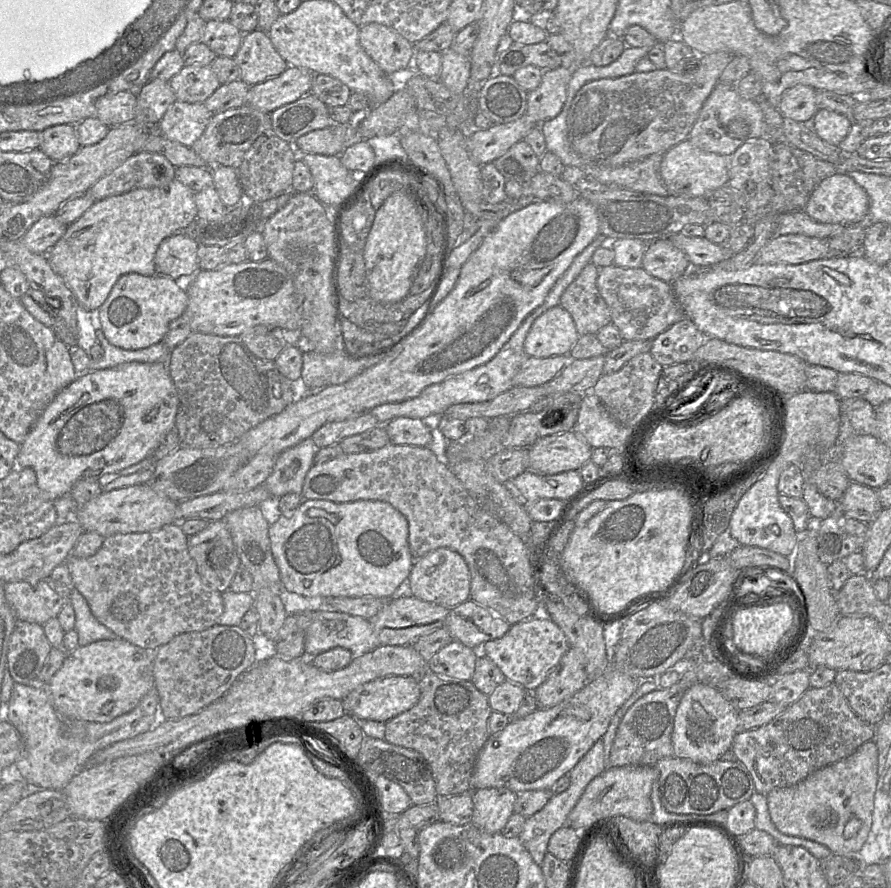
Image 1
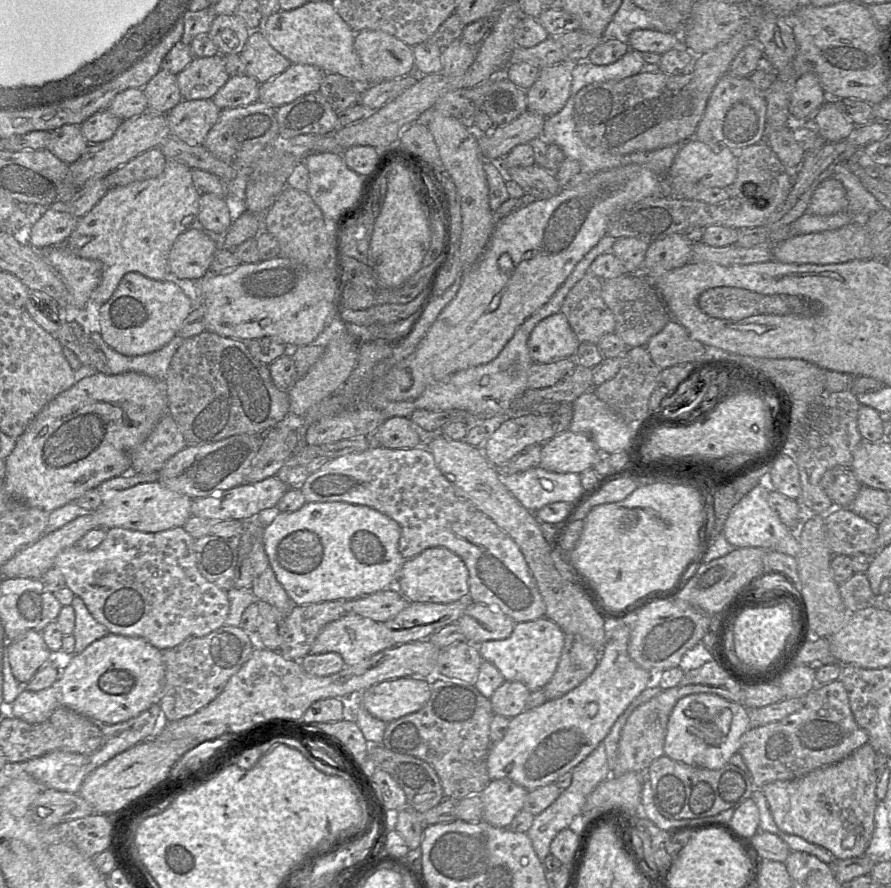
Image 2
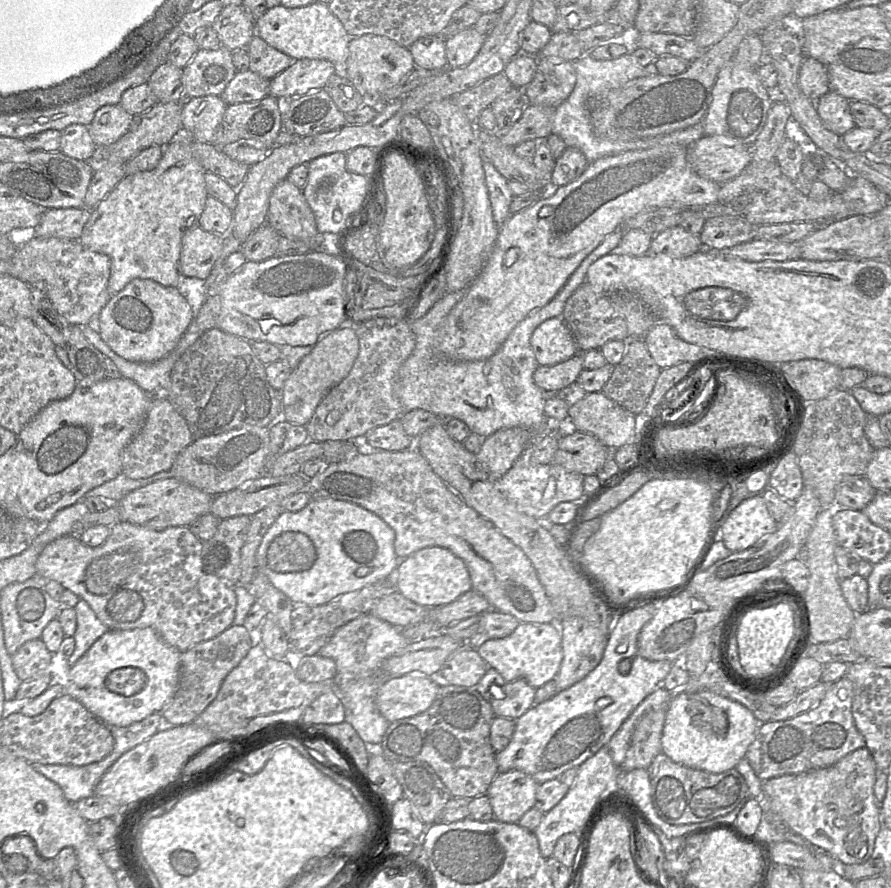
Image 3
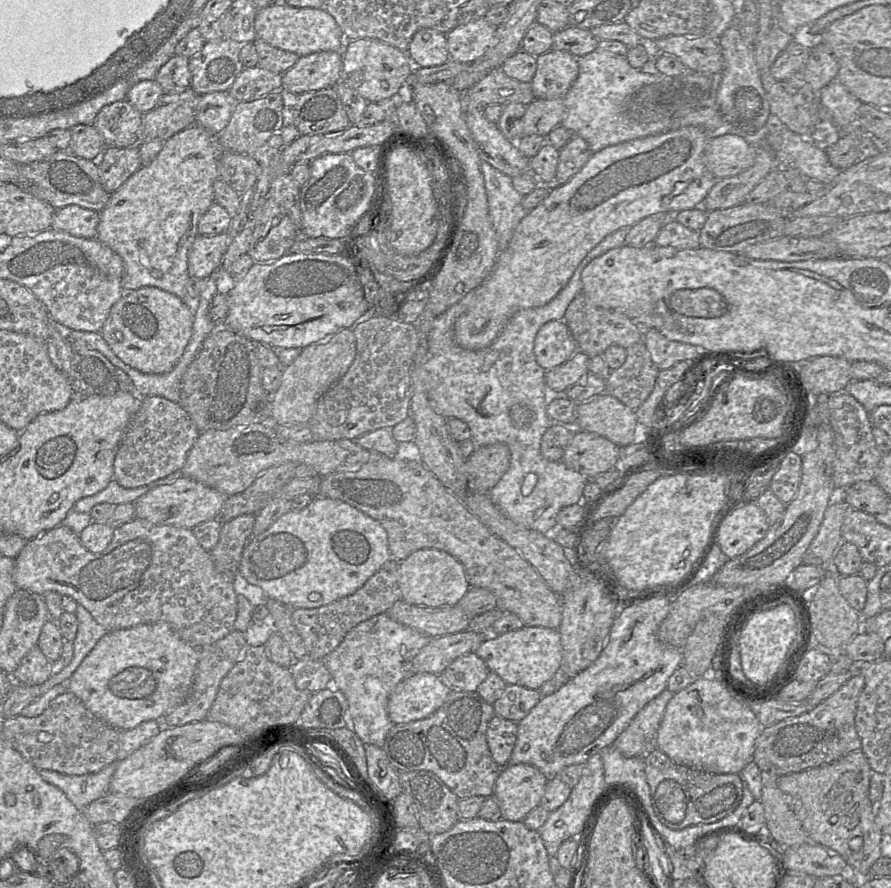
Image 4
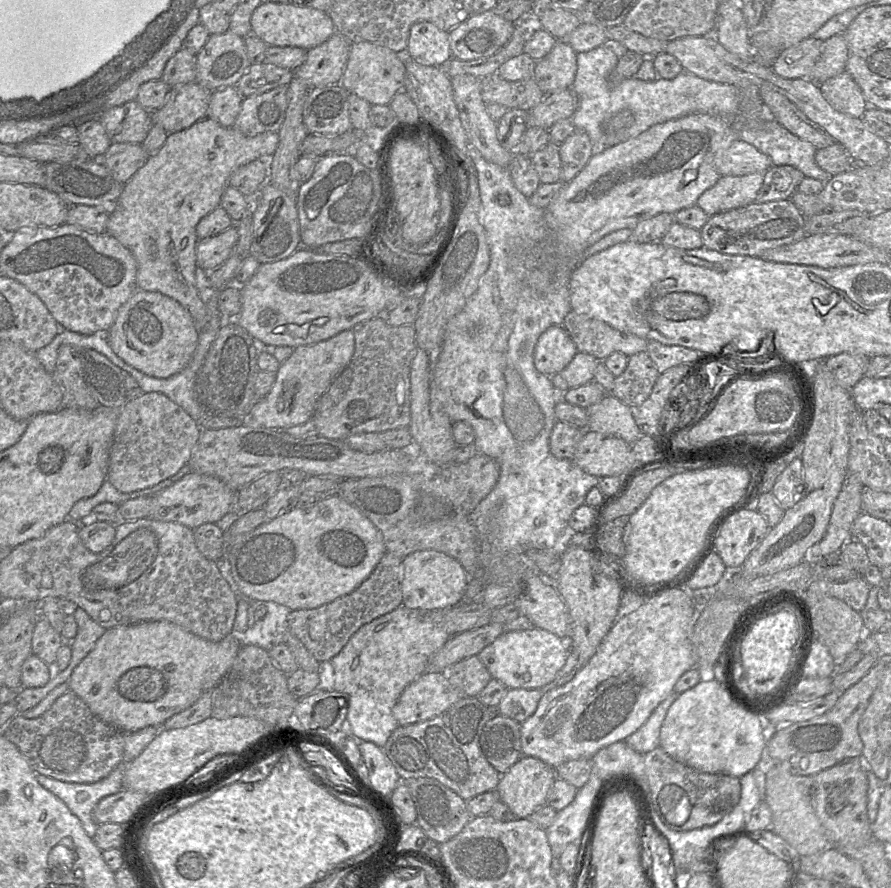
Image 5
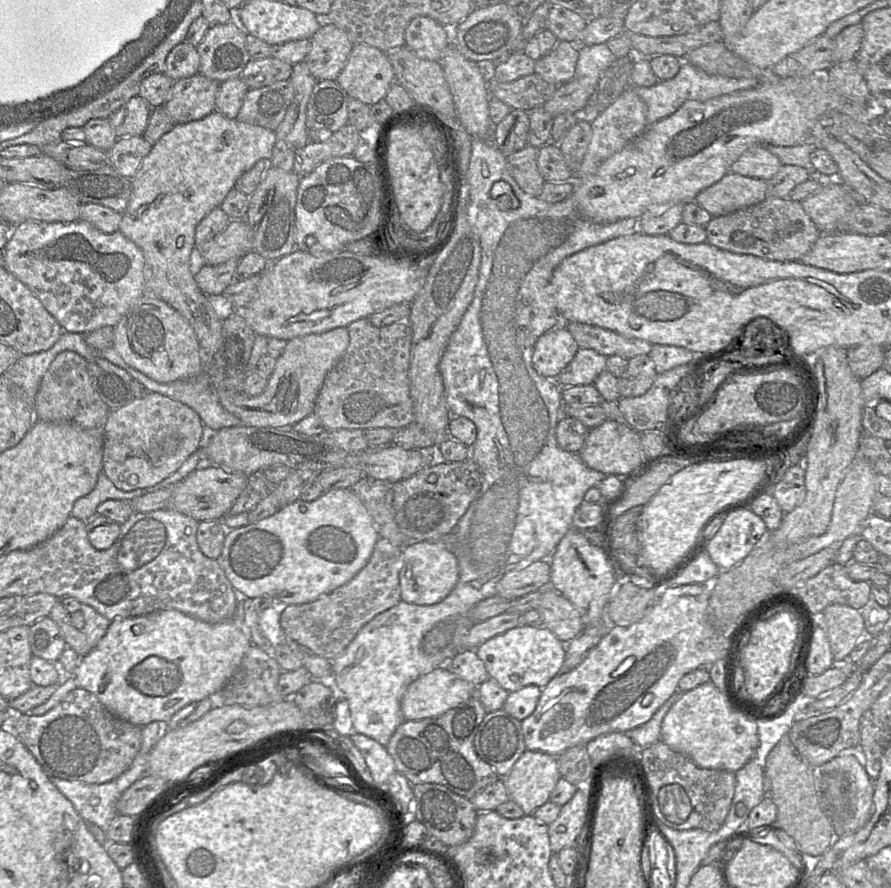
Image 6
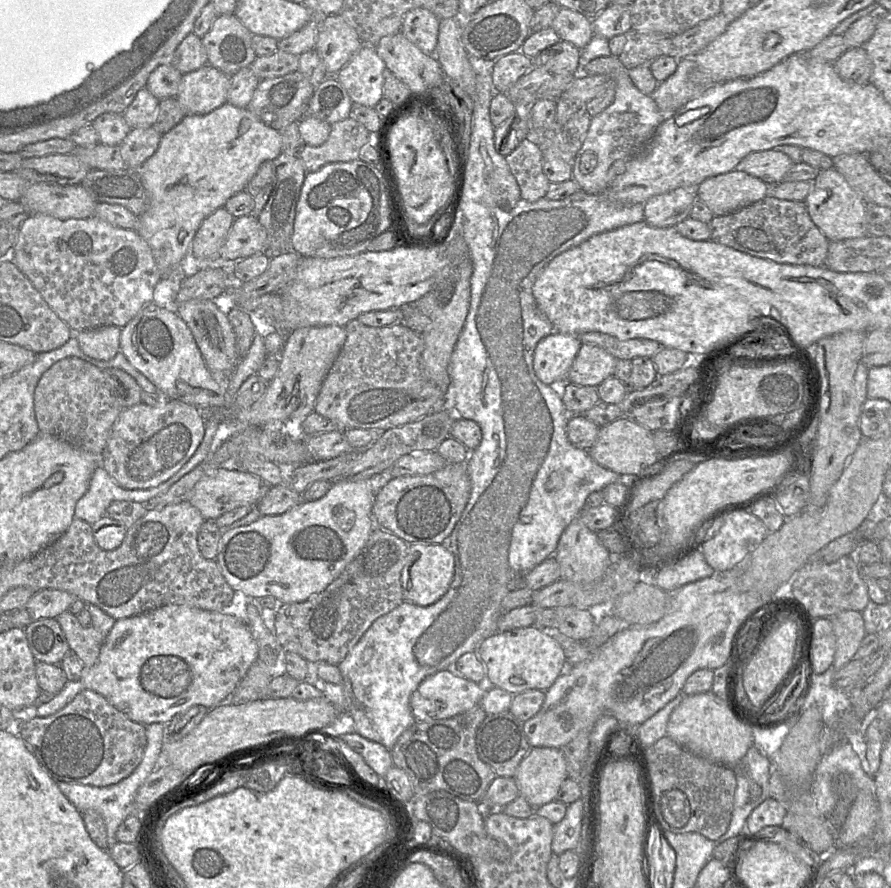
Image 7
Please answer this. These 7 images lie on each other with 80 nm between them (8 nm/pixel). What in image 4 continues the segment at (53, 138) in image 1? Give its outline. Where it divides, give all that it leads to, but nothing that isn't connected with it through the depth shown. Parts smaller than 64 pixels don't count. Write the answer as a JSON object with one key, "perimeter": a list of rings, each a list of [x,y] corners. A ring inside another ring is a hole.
{"perimeter":[[[77,125],[70,129],[71,141],[69,152],[73,155],[87,160],[98,161],[106,148],[105,141],[92,125]]]}

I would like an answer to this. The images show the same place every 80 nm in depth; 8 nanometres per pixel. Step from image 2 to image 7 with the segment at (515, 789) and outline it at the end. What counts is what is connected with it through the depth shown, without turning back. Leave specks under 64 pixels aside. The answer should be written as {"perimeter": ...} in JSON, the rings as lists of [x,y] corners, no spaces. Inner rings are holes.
{"perimeter":[[[531,747],[514,775],[519,796],[524,797],[534,808],[556,800],[560,786],[567,777],[567,763],[564,754],[561,748],[555,747]]]}

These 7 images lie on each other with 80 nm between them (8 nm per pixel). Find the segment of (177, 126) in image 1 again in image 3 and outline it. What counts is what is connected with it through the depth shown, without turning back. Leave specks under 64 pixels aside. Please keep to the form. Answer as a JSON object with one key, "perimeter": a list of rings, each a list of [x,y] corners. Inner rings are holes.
{"perimeter":[[[218,95],[185,98],[182,105],[182,132],[203,143],[212,143],[227,104]]]}

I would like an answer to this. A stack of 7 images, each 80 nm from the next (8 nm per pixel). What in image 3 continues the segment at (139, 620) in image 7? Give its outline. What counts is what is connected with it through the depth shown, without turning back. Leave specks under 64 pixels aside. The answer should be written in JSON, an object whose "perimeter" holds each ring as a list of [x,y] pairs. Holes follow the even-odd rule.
{"perimeter":[[[149,627],[130,630],[108,630],[94,642],[90,649],[74,665],[67,669],[67,672],[63,671],[62,665],[60,665],[60,667],[58,665],[58,679],[65,682],[65,692],[67,694],[78,700],[88,711],[103,723],[109,727],[125,727],[135,722],[139,722],[153,713],[161,713],[164,707],[173,698],[179,685],[180,653],[181,652],[176,648],[164,642],[162,638]]]}

